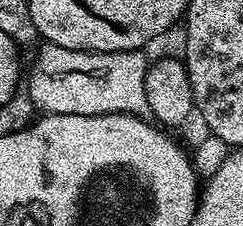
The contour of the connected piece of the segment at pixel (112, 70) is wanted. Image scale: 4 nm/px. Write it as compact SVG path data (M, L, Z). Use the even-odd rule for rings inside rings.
M52 45L42 46L37 60L33 63L33 72L29 75L27 92L38 112L46 115L149 115L145 78L149 72L150 60L145 59L146 52L139 51L76 51Z

